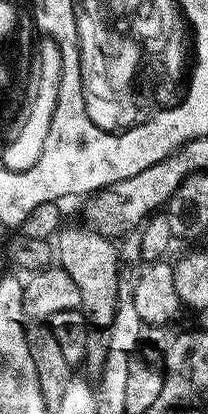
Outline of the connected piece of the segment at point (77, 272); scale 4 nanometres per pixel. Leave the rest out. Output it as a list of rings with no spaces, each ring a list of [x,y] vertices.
[[[87,223],[80,225],[61,224],[54,238],[54,261],[66,270],[78,287],[80,309],[93,330],[106,331],[114,323],[114,311],[118,307],[118,279],[122,262],[116,250],[117,242],[102,235]]]

